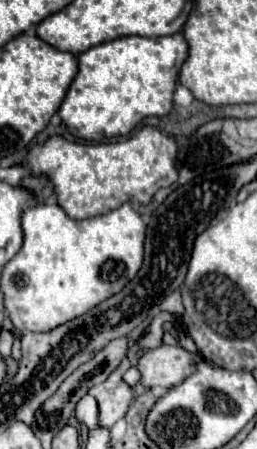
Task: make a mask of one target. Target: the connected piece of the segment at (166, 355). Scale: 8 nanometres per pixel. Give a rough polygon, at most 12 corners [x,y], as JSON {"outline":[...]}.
{"outline":[[160,345],[138,359],[144,387],[174,387],[198,355]]}

